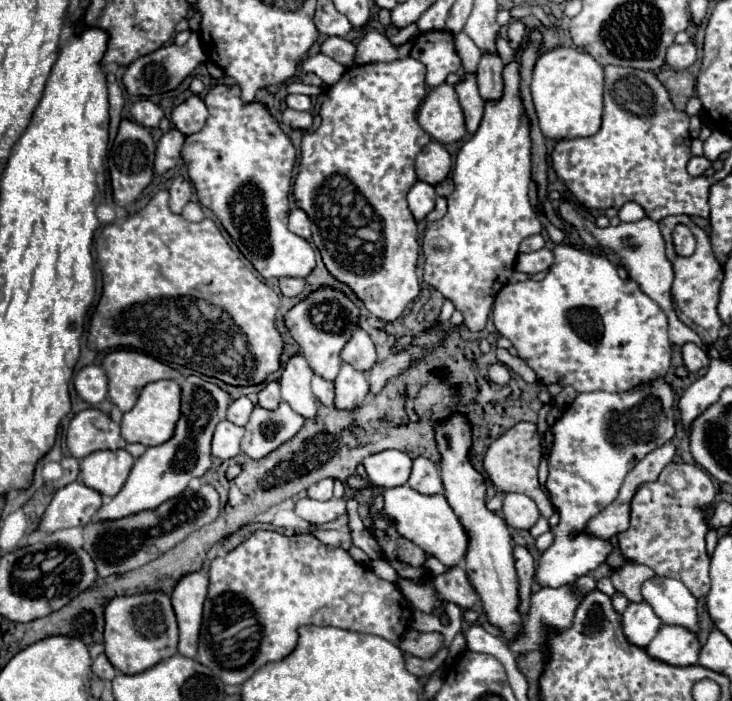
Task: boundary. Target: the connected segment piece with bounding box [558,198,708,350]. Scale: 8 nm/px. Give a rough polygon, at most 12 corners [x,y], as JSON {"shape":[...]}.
{"shape":[[562,198],[558,213],[660,306],[670,342],[698,334],[676,316],[672,266],[650,218],[598,228]]}

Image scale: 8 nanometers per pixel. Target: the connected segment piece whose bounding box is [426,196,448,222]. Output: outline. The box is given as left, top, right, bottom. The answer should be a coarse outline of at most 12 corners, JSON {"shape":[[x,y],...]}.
{"shape":[[438,196],[428,222],[440,220],[446,214],[446,198]]}

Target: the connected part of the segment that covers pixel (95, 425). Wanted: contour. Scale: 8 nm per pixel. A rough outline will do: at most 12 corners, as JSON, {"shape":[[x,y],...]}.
{"shape":[[88,408],[72,418],[66,446],[82,460],[124,448],[120,426]]}

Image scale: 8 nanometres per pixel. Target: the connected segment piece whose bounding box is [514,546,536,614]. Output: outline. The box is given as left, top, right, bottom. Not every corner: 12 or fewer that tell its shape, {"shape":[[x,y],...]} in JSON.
{"shape":[[522,546],[514,548],[520,612],[530,604],[530,586],[536,572],[532,554]]}

